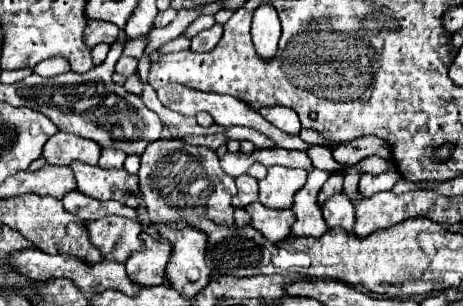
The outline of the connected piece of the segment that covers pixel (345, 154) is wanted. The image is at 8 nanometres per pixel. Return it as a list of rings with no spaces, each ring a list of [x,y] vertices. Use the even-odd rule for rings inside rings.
[[[365,136],[365,138],[357,138],[351,144],[345,146],[337,146],[332,149],[335,162],[343,164],[343,166],[353,166],[359,164],[363,158],[367,156],[381,156],[385,160],[391,160],[391,148],[385,140],[377,138],[377,136]]]

